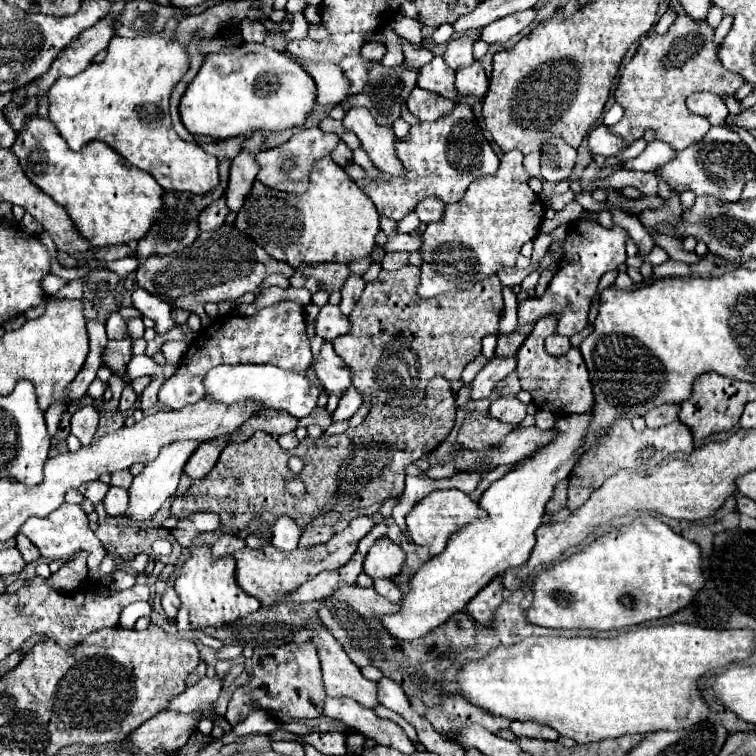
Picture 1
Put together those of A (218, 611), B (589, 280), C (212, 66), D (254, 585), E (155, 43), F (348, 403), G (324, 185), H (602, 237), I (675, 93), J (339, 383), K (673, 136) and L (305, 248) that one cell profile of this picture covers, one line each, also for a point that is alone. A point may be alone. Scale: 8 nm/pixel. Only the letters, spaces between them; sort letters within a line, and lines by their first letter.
A
B H
C
D
E
F
G L
I K
J

